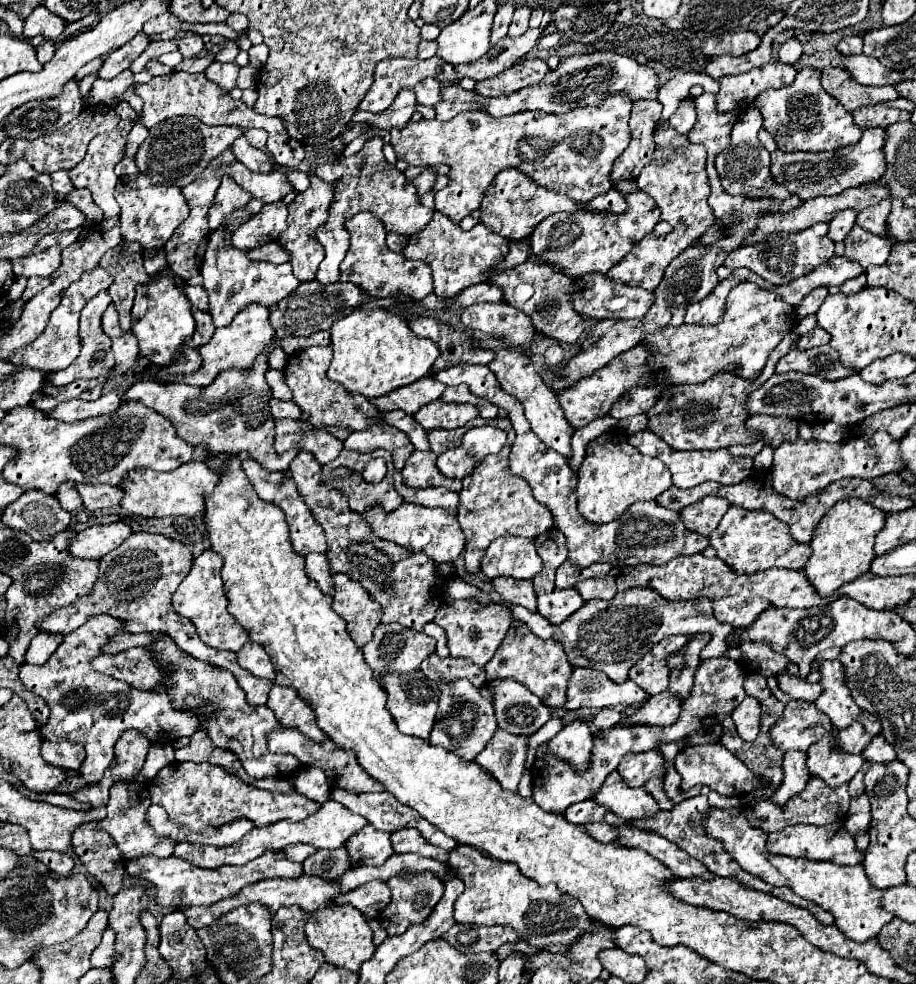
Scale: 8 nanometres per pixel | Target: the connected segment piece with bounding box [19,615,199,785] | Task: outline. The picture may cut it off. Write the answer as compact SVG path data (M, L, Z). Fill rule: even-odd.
M95 615L79 629L65 635L61 647L57 647L41 667L25 663L19 673L21 683L43 697L51 709L47 725L41 729L43 737L49 741L67 739L85 747L87 757L79 767L79 775L89 785L101 781L103 771L113 761L115 741L125 729L143 731L155 745L171 745L179 737L191 737L199 731L197 715L193 715L193 711L173 711L165 691L139 691L129 687L125 681L93 671L91 659L103 653L103 645L113 641L119 633L129 633L125 631L125 623L109 615Z

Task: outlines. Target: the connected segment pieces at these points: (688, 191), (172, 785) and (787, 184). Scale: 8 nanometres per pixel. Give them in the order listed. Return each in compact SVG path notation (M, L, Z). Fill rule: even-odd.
M669 125L659 127L655 131L655 143L657 149L653 153L653 161L641 171L641 175L637 177L637 185L641 191L645 191L655 199L661 211L661 220L669 221L673 225L673 231L663 237L645 235L633 247L633 251L629 251L629 255L625 255L621 263L617 263L617 267L611 267L607 271L607 277L613 281L621 281L633 287L643 287L649 291L657 289L667 265L681 251L685 251L697 237L701 237L703 231L715 221L715 215L707 203L711 189L705 173L705 157L707 157L705 147L689 143L685 135L679 135Z
M191 761L169 763L155 775L153 781L149 781L147 788L151 793L151 803L165 807L169 821L181 827L187 827L189 831L199 831L201 827L207 827L207 825L221 827L241 817L251 819L257 827L263 827L281 819L301 821L319 809L319 803L299 795L297 791L283 795L283 793L257 789L253 785L247 785L239 777L227 773L223 767L209 765L209 763L201 763L201 765Z
M865 129L863 137L857 145L849 145L835 151L823 153L785 153L773 151L771 153L771 175L773 181L783 185L789 193L797 193L803 201L819 195L839 195L849 187L859 187L863 183L877 181L885 171L885 157L883 157L883 141L885 129Z

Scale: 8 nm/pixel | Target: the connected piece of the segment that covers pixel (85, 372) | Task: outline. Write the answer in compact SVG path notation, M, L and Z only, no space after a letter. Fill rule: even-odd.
M99 291L99 295L95 295L93 299L89 299L89 303L85 303L85 307L81 311L81 327L79 327L81 353L77 355L77 359L67 369L63 369L59 373L49 373L45 379L47 383L51 383L55 387L63 387L75 379L97 379L97 377L109 375L113 371L115 359L113 359L113 351L111 351L111 341L101 329L101 315L109 307L109 303L111 303L111 297L107 291Z

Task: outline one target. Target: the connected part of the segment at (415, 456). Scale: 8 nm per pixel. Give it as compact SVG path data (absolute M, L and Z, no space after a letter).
M413 451L401 471L403 481L409 487L445 487L449 491L461 491L461 479L449 479L437 471L437 455L431 451Z

